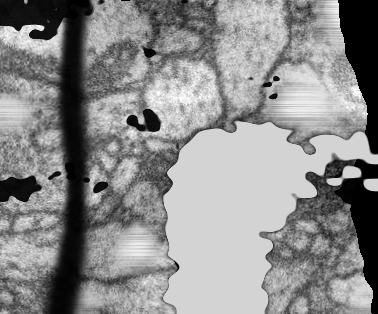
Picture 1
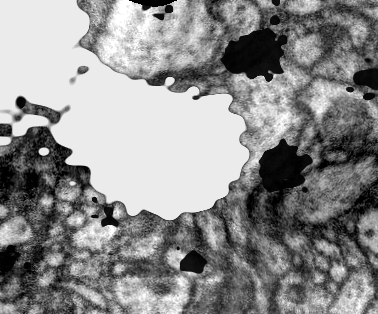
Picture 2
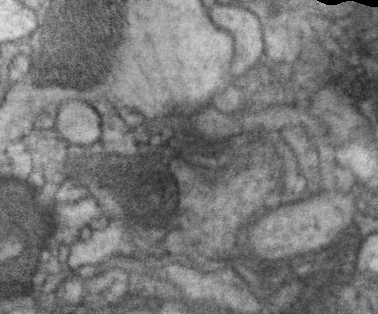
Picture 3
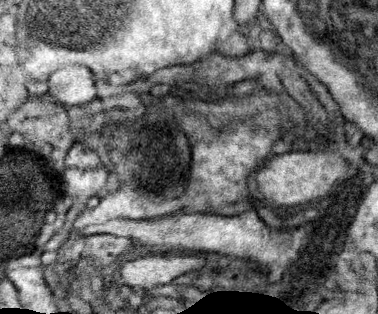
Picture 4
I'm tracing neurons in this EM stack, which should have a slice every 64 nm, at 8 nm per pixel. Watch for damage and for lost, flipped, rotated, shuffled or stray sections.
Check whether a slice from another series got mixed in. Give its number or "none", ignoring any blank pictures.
1

